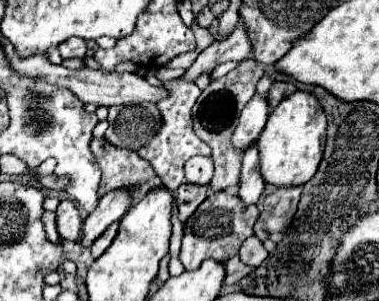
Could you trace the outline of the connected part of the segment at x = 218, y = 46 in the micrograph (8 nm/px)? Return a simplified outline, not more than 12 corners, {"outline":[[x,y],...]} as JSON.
{"outline":[[245,25],[201,51],[183,75],[195,81],[225,61],[251,55]]}

